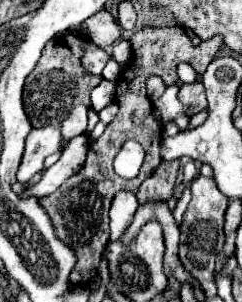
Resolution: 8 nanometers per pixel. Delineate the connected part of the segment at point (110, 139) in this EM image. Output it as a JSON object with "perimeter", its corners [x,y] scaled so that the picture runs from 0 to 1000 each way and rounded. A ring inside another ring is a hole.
{"perimeter":[[[591,89],[591,96],[558,103],[558,116],[541,123],[550,195],[541,195],[533,222],[500,228],[492,262],[483,262],[492,268],[483,301],[475,301],[475,334],[492,348],[492,374],[442,414],[426,447],[401,467],[368,474],[360,526],[351,526],[351,546],[335,553],[335,566],[310,573],[302,586],[285,586],[227,639],[161,659],[169,685],[194,699],[202,725],[219,732],[236,791],[269,798],[269,811],[302,818],[318,838],[318,877],[302,884],[302,904],[285,911],[293,937],[368,944],[401,917],[401,877],[409,877],[426,825],[442,818],[442,791],[450,791],[450,679],[459,679],[467,652],[492,632],[566,639],[583,599],[599,599],[599,586],[616,586],[616,573],[632,573],[632,560],[649,560],[649,540],[665,540],[657,487],[665,487],[674,414],[632,381],[632,348],[599,308],[599,262],[616,248],[657,248],[674,262],[682,288],[698,288],[723,275],[723,235],[731,235],[740,209],[781,209],[814,235],[814,248],[839,248],[913,149],[921,149],[921,129],[880,123],[880,129],[831,136],[831,149],[798,156],[789,129],[764,116],[756,89]],[[533,460],[574,467],[599,493],[599,540],[591,540],[574,579],[541,599],[500,593],[467,566],[467,526],[492,507],[500,480]]]}

